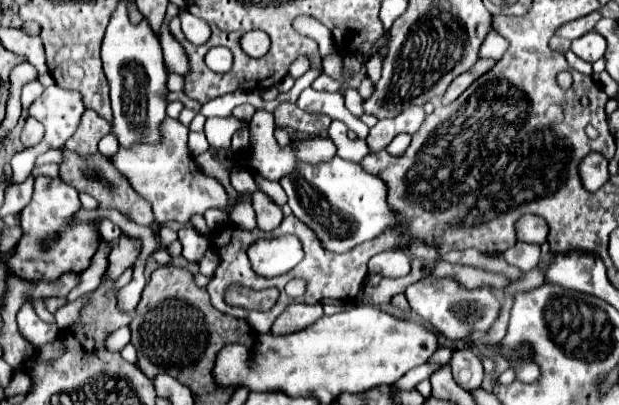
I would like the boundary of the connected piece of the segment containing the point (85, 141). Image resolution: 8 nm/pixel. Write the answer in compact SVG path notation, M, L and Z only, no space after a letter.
M87 109L83 113L79 131L65 143L65 147L75 151L77 155L81 155L83 159L87 159L87 155L91 155L91 153L95 155L97 153L99 139L105 137L109 131L111 131L109 121L103 119L97 111Z

